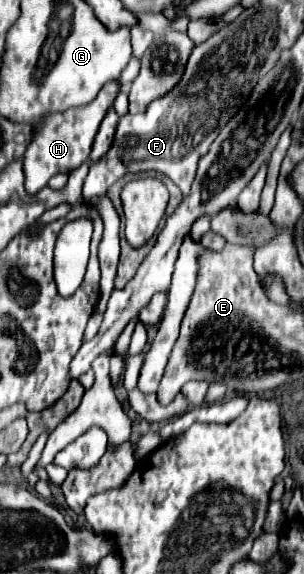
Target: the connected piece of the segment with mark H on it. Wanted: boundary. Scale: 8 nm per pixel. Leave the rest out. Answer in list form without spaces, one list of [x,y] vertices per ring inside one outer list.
[[[111,81],[107,83],[97,99],[93,99],[93,103],[89,103],[89,107],[77,107],[77,111],[63,111],[63,113],[49,113],[43,117],[43,127],[37,131],[35,139],[31,141],[31,145],[25,151],[25,159],[23,159],[23,173],[25,175],[25,189],[33,189],[33,193],[41,191],[47,181],[61,173],[61,171],[73,171],[77,169],[91,151],[93,145],[93,137],[99,129],[101,119],[105,117],[107,109],[111,107],[111,103],[115,101],[119,93],[119,83]]]

